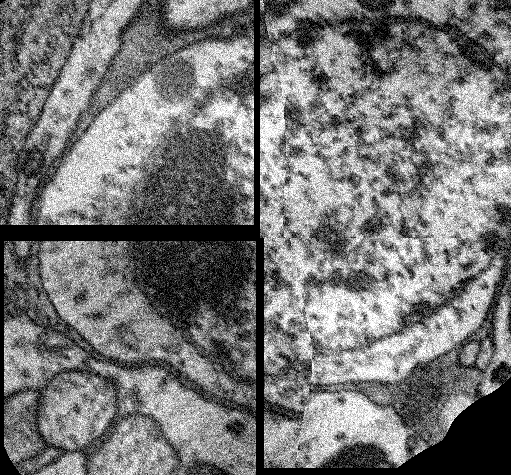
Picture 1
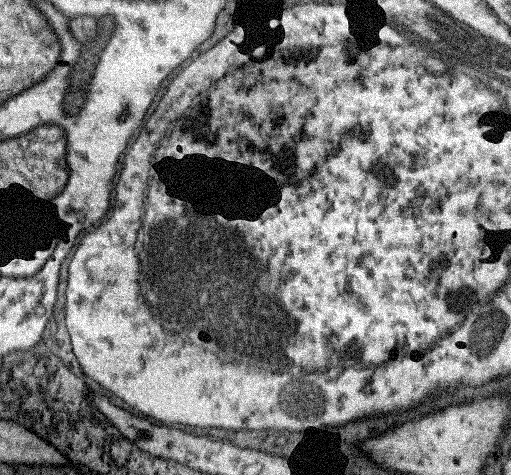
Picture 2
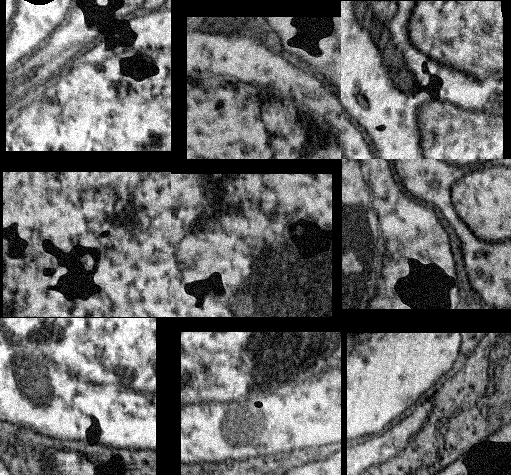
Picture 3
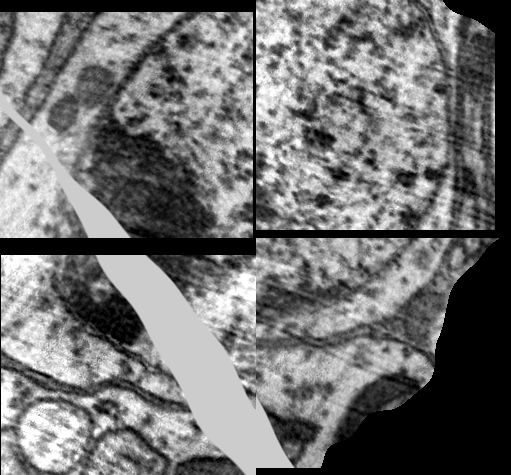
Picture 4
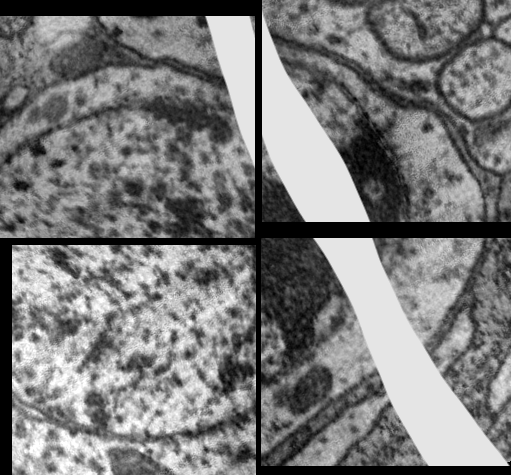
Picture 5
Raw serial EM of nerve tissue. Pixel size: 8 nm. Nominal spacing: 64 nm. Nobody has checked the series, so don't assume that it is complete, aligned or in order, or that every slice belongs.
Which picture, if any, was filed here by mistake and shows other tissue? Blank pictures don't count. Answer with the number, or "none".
none

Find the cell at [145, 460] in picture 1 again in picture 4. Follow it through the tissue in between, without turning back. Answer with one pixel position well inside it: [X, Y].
[120, 464]

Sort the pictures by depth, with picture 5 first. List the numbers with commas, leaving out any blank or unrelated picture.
5, 4, 3, 2, 1

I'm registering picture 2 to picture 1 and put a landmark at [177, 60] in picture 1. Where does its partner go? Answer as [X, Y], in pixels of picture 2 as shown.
[318, 413]

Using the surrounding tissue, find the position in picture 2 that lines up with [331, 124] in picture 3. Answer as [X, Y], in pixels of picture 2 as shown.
[179, 112]

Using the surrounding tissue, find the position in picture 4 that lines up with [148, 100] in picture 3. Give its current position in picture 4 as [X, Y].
[375, 193]

